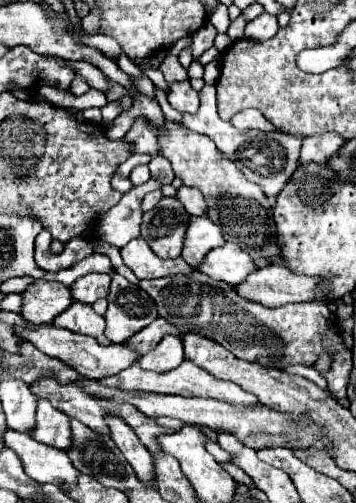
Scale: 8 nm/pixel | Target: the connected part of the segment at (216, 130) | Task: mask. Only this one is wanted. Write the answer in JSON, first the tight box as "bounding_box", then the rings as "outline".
{"bounding_box":[183,85,301,197],"outline":[[[205,85],[199,91],[199,99],[201,99],[199,111],[195,115],[183,115],[183,125],[195,133],[211,137],[215,141],[217,149],[221,153],[225,153],[231,161],[235,161],[237,169],[241,169],[249,181],[257,183],[267,197],[275,197],[299,165],[301,137],[279,133],[279,131],[263,133],[263,131],[239,131],[239,129],[235,129],[229,121],[223,121],[217,115],[215,85]]]}

